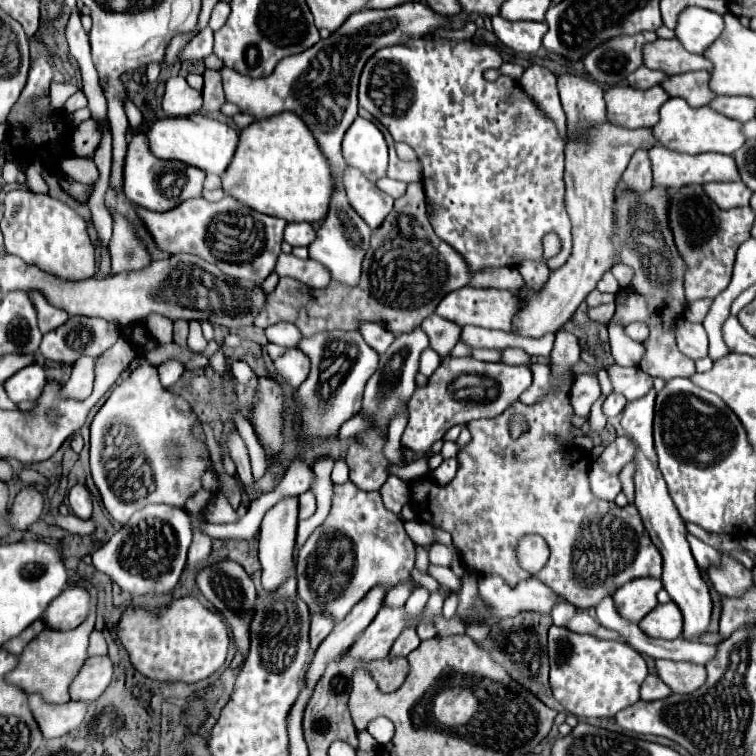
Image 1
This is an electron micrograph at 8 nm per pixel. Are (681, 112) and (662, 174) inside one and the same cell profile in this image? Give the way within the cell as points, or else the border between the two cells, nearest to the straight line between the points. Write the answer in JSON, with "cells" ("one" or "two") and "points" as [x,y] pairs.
{"cells":"two","points":[[658,145],[664,146],[669,150],[674,150],[675,152],[681,154],[695,155],[704,153],[719,153],[733,155]]}

